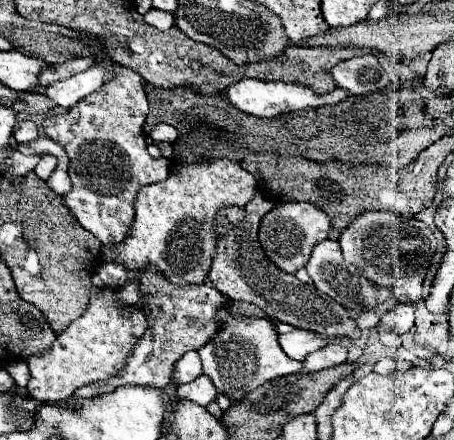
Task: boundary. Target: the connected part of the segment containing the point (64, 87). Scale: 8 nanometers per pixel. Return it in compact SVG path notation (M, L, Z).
M96 62L86 72L80 72L66 80L50 84L48 88L44 88L44 96L48 96L60 108L72 108L78 100L82 100L86 94L98 90L112 76L114 76L112 70L108 70Z

